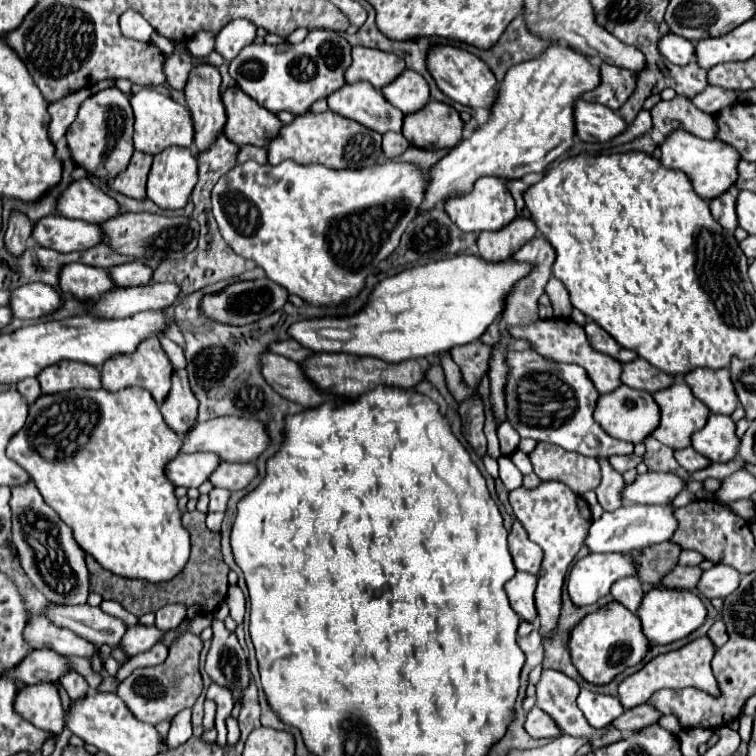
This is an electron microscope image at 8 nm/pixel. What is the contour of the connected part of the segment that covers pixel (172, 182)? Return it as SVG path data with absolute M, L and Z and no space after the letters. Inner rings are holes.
M171 146L153 156L147 198L159 208L183 208L197 184L197 158L189 148Z

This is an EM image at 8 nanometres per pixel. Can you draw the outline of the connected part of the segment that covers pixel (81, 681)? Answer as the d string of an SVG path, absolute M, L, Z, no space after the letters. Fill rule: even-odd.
M75 670L67 672L67 676L63 676L61 686L67 690L67 694L69 694L69 698L73 702L75 700L81 700L81 698L85 698L89 694L89 686L87 686L85 678L79 672L75 672Z

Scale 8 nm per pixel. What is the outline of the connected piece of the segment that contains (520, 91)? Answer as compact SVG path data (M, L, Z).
M549 46L537 58L509 68L483 128L451 148L449 154L429 170L431 180L421 212L443 204L453 194L469 192L481 176L513 180L531 172L545 172L551 162L565 156L573 146L573 106L585 92L597 88L597 84L599 68L591 64L585 54L569 46Z

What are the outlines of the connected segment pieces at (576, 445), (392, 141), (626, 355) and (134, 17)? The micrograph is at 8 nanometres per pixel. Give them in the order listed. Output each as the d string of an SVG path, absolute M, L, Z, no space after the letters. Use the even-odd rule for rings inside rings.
M533 350L507 352L507 382L505 382L505 406L507 420L519 432L521 438L533 438L535 442L557 444L565 450L579 452L583 456L613 456L631 454L633 444L611 438L595 420L593 410L599 398L595 386L591 386L587 374L577 364L559 364L539 356ZM587 436L597 440L595 446L587 444Z
M387 132L387 134L383 134L383 154L385 154L387 158L401 156L407 146L409 146L409 142L407 142L401 134L397 134L397 132Z
M587 322L585 332L587 332L591 348L595 348L597 352L607 354L607 356L619 360L621 364L635 358L635 352L627 352L625 348L619 348L619 344L615 344L615 340L611 340L611 336L607 336L607 332L603 332L603 328L599 328L599 324Z
M123 12L119 18L119 28L121 28L123 36L141 40L141 42L149 42L149 36L153 32L151 24L147 24L143 20L143 16L139 16L139 12Z

